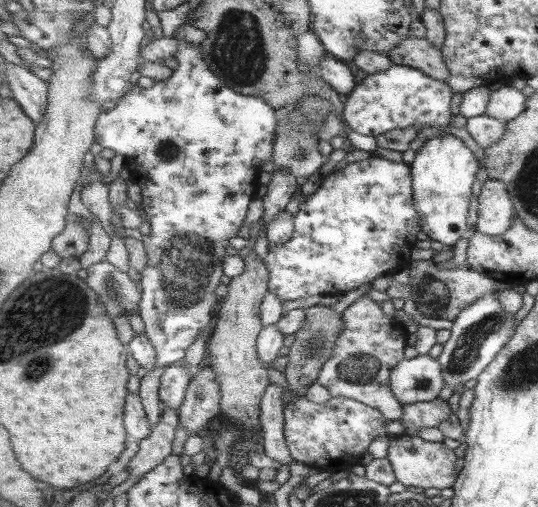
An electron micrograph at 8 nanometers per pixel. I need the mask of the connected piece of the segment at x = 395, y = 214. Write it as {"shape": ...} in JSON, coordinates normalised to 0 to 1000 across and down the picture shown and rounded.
{"shape":[[[695,308],[649,321],[632,341],[608,343],[593,371],[556,408],[541,473],[524,483],[502,477],[502,499],[491,509],[504,536],[502,576],[515,580],[524,596],[586,582],[628,586],[768,519],[764,497],[771,483],[757,465],[775,462],[786,444],[770,396],[770,355],[760,321]]]}

